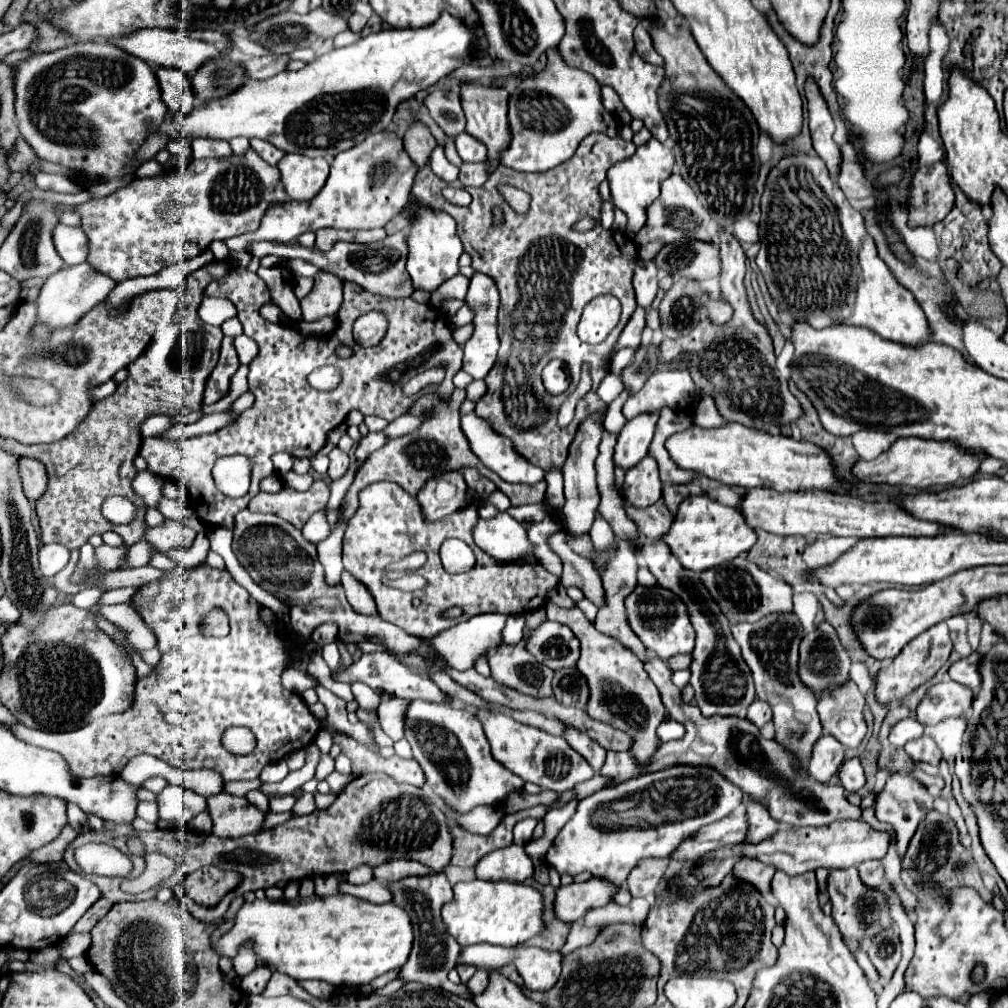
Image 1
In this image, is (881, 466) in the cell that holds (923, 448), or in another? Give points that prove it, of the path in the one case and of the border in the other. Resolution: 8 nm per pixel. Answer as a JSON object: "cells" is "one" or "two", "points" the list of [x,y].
{"cells":"one","points":[[920,443]]}

